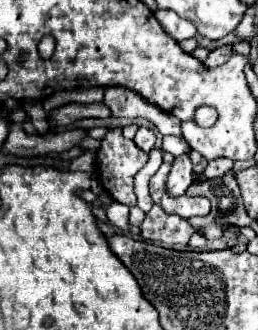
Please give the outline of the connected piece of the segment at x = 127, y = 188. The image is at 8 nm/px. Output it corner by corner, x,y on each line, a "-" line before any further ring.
111,128
95,154
95,172
101,188
119,204
135,206
135,174
147,164
147,152
123,138
121,128

